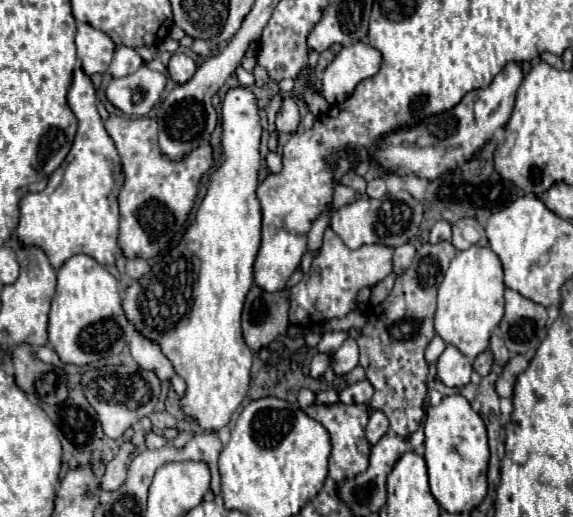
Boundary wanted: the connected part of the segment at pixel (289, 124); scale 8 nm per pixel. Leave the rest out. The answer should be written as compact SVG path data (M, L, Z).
M285 96L281 102L281 108L277 112L277 120L275 120L277 132L293 134L299 128L299 122L301 122L301 116L299 116L299 108L295 104L295 98Z

